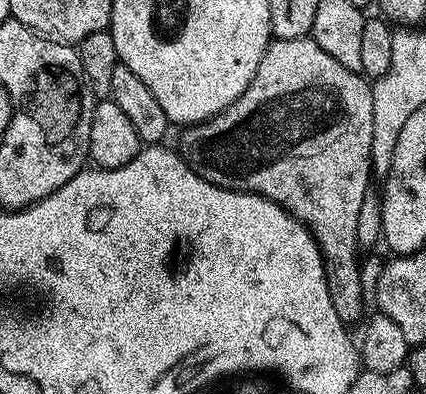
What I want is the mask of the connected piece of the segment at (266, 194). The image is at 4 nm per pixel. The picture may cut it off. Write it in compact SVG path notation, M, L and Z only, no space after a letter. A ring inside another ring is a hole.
M313 37L305 39L274 39L266 46L264 57L260 57L260 65L256 69L256 77L252 77L248 89L244 89L244 93L240 93L240 97L236 97L222 111L210 118L206 118L202 122L189 124L183 130L186 132L179 137L178 144L176 144L176 150L182 156L183 161L197 175L204 177L204 181L208 181L214 187L222 187L225 191L246 191L249 195L259 195L268 202L282 207L291 218L297 220L309 232L314 243L317 244L319 254L322 255L322 265L326 268L326 281L330 285L332 309L336 309L336 317L340 317L340 321L347 325L353 325L358 318L360 318L359 320L363 318L362 283L358 280L358 265L356 263L357 251L360 251L360 244L356 237L356 220L360 217L360 205L364 205L364 197L371 188L368 181L370 173L372 175L372 154L370 151L372 139L372 93L370 89L371 84L365 75L352 69L344 69L344 65L340 65L340 61L335 61L332 57L328 57L328 53L324 53L324 49L320 49L320 45L316 45Z

